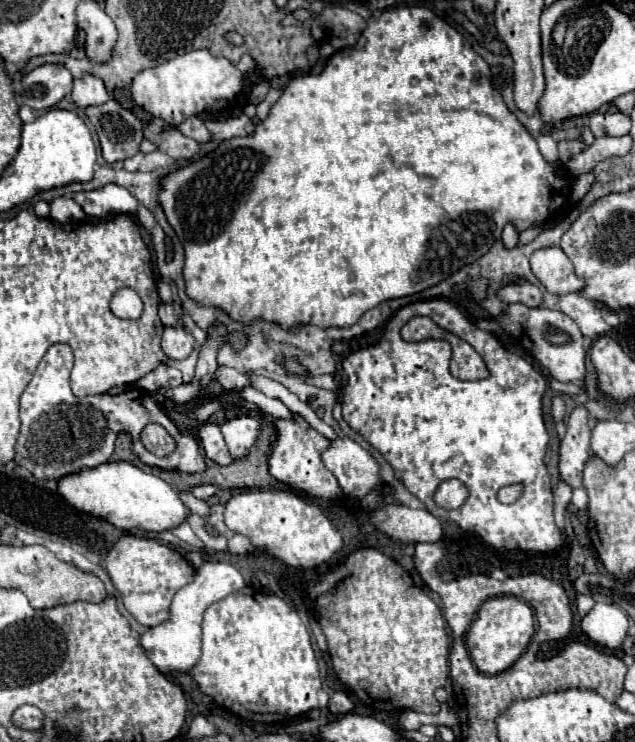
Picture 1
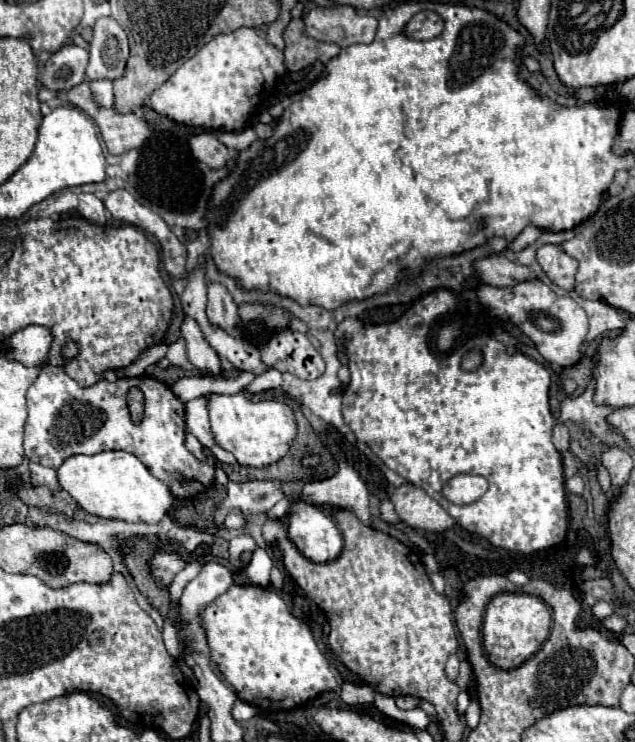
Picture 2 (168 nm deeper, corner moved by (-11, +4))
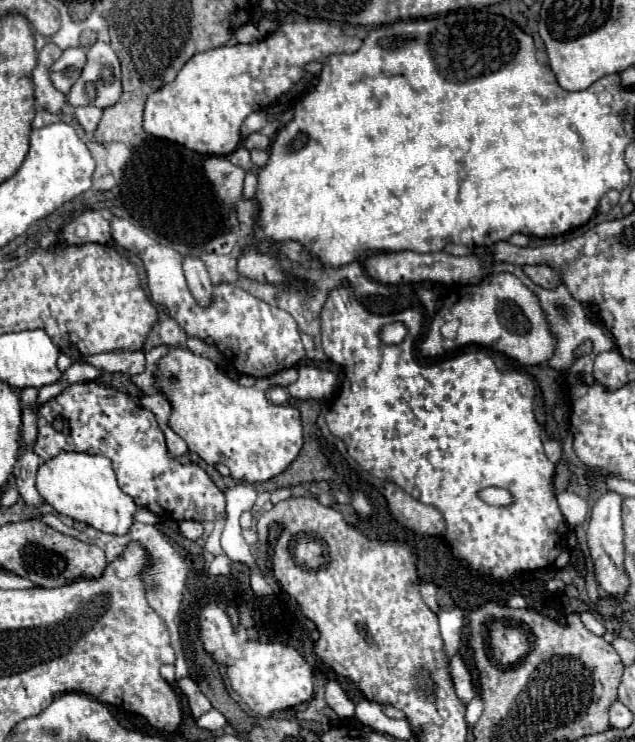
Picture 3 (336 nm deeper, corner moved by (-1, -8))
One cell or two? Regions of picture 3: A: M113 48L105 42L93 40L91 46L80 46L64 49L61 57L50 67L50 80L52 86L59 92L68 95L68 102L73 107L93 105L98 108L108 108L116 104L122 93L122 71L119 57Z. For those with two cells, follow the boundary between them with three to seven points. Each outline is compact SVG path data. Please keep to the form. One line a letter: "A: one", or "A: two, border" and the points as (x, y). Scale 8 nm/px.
A: two, border (86, 48), (84, 66), (69, 88), (68, 94)

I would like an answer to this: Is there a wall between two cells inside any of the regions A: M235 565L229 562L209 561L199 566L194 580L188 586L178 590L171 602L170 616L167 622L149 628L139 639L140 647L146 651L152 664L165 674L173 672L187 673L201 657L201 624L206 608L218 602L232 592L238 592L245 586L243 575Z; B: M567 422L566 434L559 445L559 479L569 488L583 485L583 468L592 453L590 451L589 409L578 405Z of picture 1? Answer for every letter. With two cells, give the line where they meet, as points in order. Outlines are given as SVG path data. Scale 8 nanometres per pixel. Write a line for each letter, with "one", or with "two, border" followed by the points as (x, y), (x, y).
A: one
B: one

